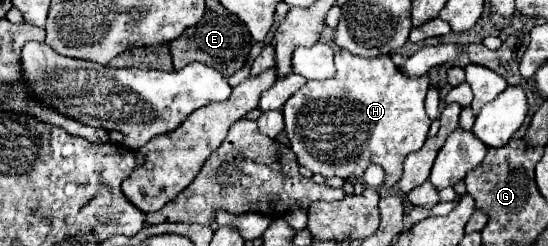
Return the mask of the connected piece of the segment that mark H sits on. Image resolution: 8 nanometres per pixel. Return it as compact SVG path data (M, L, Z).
M338 50L334 54L336 76L328 80L308 80L292 98L282 106L284 114L284 130L288 134L290 146L298 156L298 164L312 170L314 174L322 174L324 178L340 176L344 180L360 178L368 164L380 164L388 176L384 188L394 186L402 176L404 158L422 148L430 118L424 112L424 98L430 86L428 76L420 78L404 78L398 66L390 60L388 54L376 58L362 58L348 50Z

